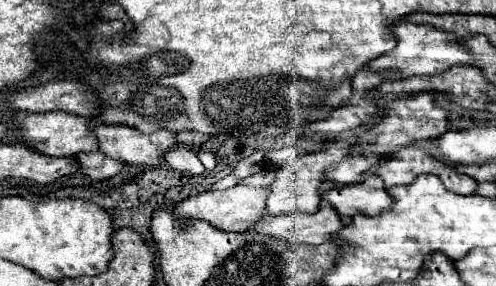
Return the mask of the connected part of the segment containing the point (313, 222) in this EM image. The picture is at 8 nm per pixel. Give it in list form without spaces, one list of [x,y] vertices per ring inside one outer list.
[[[321,203],[319,211],[313,215],[305,211],[291,211],[287,215],[265,215],[253,227],[253,231],[257,233],[287,239],[291,245],[321,245],[325,241],[331,241],[339,229],[343,229],[343,221],[335,207],[331,207],[331,203]]]

